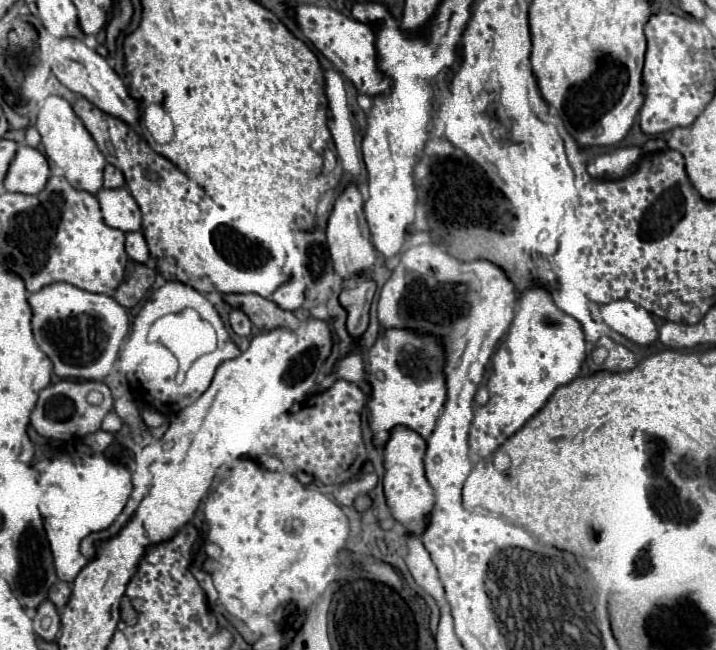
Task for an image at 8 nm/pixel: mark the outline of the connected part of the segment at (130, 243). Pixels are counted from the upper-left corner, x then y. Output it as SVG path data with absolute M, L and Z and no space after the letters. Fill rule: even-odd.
M141 231L127 233L125 249L127 249L129 257L135 259L137 263L147 263L149 261L149 249L147 249L147 243L145 243L145 237L143 237Z

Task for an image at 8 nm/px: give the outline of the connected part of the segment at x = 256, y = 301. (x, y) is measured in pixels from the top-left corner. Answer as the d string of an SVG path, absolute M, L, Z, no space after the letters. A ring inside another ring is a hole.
M245 293L245 295L223 295L223 299L233 307L233 309L241 309L255 327L269 331L269 329L297 329L299 321L291 311L283 311L279 309L273 301L263 299L259 295L253 293Z

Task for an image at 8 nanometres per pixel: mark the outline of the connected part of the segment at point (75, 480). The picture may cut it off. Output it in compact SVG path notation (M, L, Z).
M79 443L71 447L67 453L55 457L39 477L39 485L43 491L45 505L51 509L63 503L63 521L47 523L47 539L55 559L55 571L61 581L73 583L77 573L87 565L87 559L79 551L79 543L93 531L107 529L115 517L123 511L129 495L131 495L131 473L119 463L111 463L109 459L95 455L87 445Z

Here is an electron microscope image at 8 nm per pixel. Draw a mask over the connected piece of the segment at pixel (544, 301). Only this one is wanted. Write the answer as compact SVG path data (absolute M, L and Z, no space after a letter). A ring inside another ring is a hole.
M533 287L521 293L519 311L509 333L491 358L492 371L486 382L489 403L473 411L469 451L477 457L489 457L547 403L557 387L571 383L579 375L585 355L581 325L557 309L547 289Z

